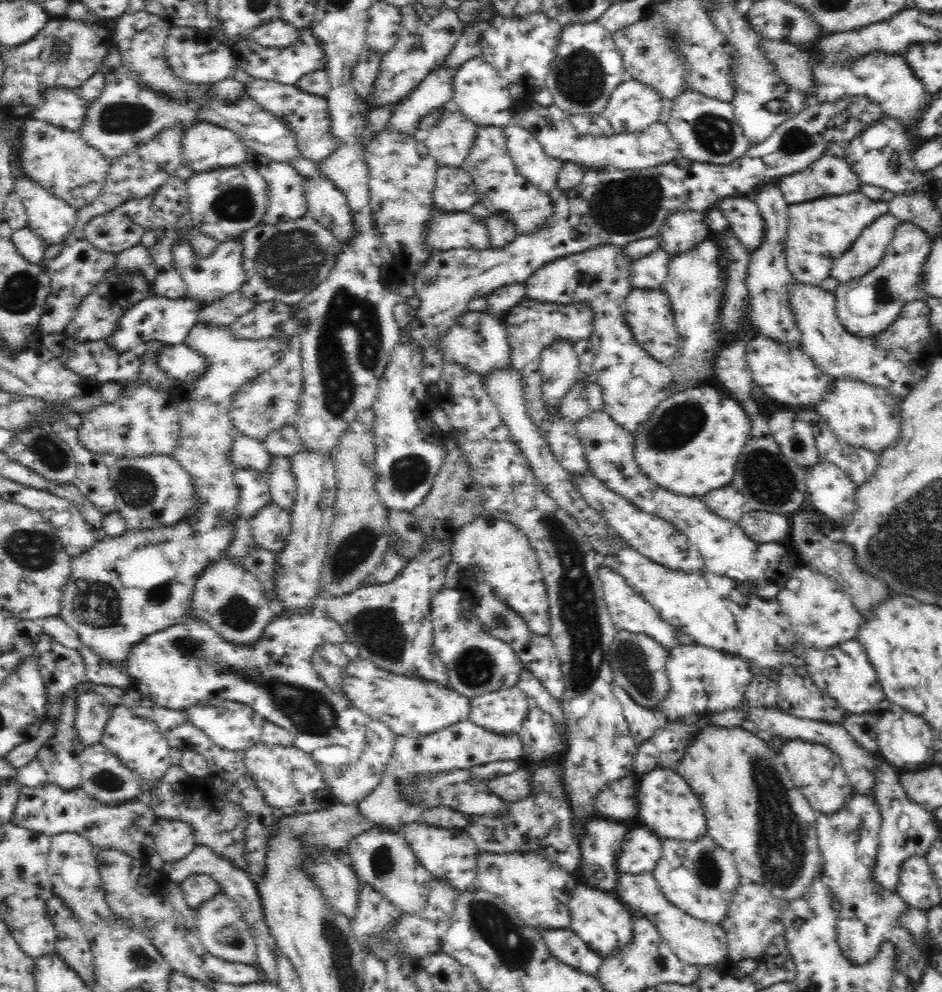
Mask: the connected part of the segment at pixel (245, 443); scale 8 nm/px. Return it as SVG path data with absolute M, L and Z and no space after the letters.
M237 434L229 452L229 461L235 469L252 469L266 473L270 466L270 456L264 443Z

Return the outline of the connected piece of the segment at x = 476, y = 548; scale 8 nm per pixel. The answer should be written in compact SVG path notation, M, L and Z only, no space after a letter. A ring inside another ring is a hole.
M485 515L475 518L452 533L450 538L452 562L462 569L477 566L480 574L477 580L490 583L496 597L505 600L511 608L525 616L528 629L538 635L549 635L549 600L545 579L539 571L538 556L530 548L528 538L514 523L494 519Z

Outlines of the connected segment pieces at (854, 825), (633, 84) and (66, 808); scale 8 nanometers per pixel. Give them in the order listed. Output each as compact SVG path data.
M852 792L850 798L836 812L832 812L832 814L818 814L816 820L817 846L825 861L823 872L831 880L831 892L839 898L839 904L836 909L837 943L842 949L844 956L853 965L869 963L878 954L881 944L888 941L894 945L896 964L897 958L900 958L900 962L904 962L904 966L906 966L908 960L910 960L908 964L912 966L914 960L918 960L918 956L922 956L922 952L916 950L916 945L910 942L910 934L906 932L906 929L898 925L898 916L912 906L904 902L896 891L886 891L886 889L878 887L872 881L872 877L870 877L872 876L872 868L876 864L875 856L877 855L882 819L881 808L877 803L874 793L862 794L861 792Z
M628 78L612 92L602 116L611 124L614 134L632 134L634 131L643 131L648 125L658 122L662 112L663 99L658 92L642 82Z
M44 784L38 788L20 786L11 823L50 837L63 832L75 832L88 838L88 841L98 849L116 849L132 858L146 860L156 853L151 828L157 819L158 816L147 802L140 799L105 804L79 786L68 790L57 784Z

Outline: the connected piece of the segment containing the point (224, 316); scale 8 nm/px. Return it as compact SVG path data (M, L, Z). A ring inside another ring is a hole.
M236 291L222 296L220 300L214 300L214 302L203 306L199 312L198 320L199 322L229 325L238 316L254 310L256 305L256 302L246 298L241 291Z

